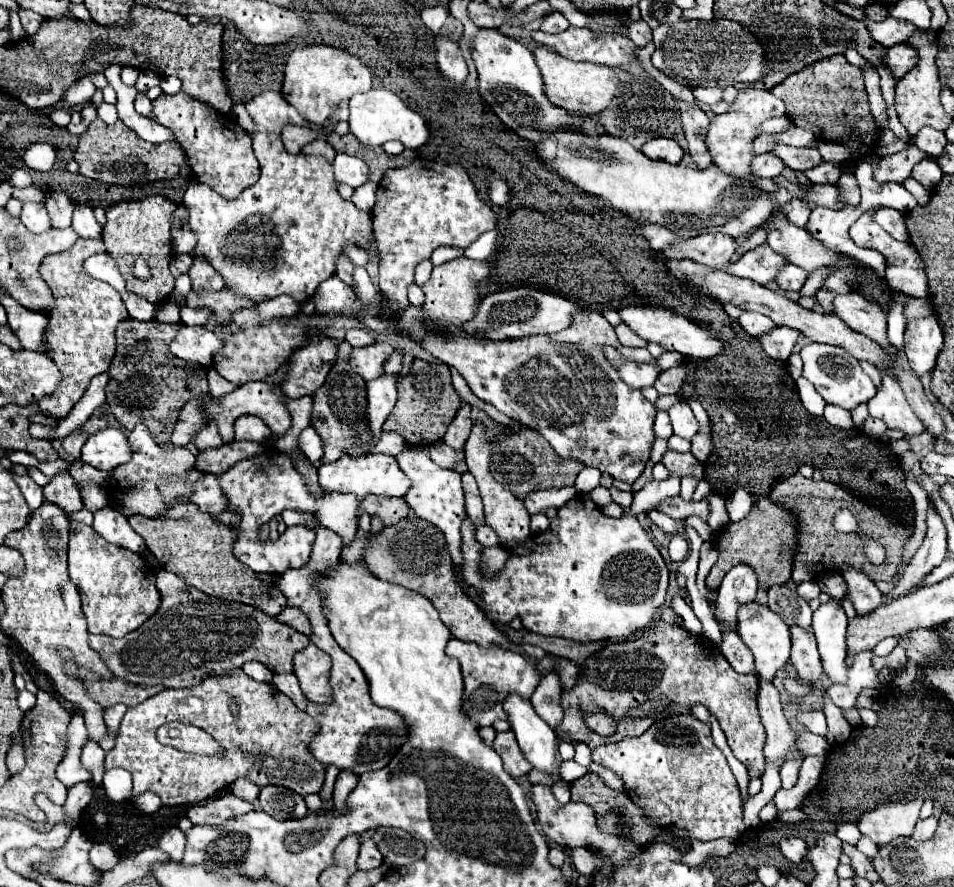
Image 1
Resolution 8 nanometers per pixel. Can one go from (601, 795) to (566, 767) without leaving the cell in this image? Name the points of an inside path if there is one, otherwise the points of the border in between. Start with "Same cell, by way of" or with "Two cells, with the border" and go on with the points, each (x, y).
Two cells, with the border (570, 783), (577, 780), (577, 778), (581, 778), (581, 776), (584, 776), (585, 774), (591, 772)

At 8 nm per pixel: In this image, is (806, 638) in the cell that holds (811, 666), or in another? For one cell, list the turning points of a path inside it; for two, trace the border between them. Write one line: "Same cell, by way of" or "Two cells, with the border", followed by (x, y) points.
Same cell, by way of (812, 652)

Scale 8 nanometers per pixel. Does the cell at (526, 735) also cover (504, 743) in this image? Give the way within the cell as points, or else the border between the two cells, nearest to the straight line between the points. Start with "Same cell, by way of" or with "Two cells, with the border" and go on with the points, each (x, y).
Two cells, with the border (510, 729), (515, 733), (515, 738), (525, 758), (531, 763), (532, 768)

